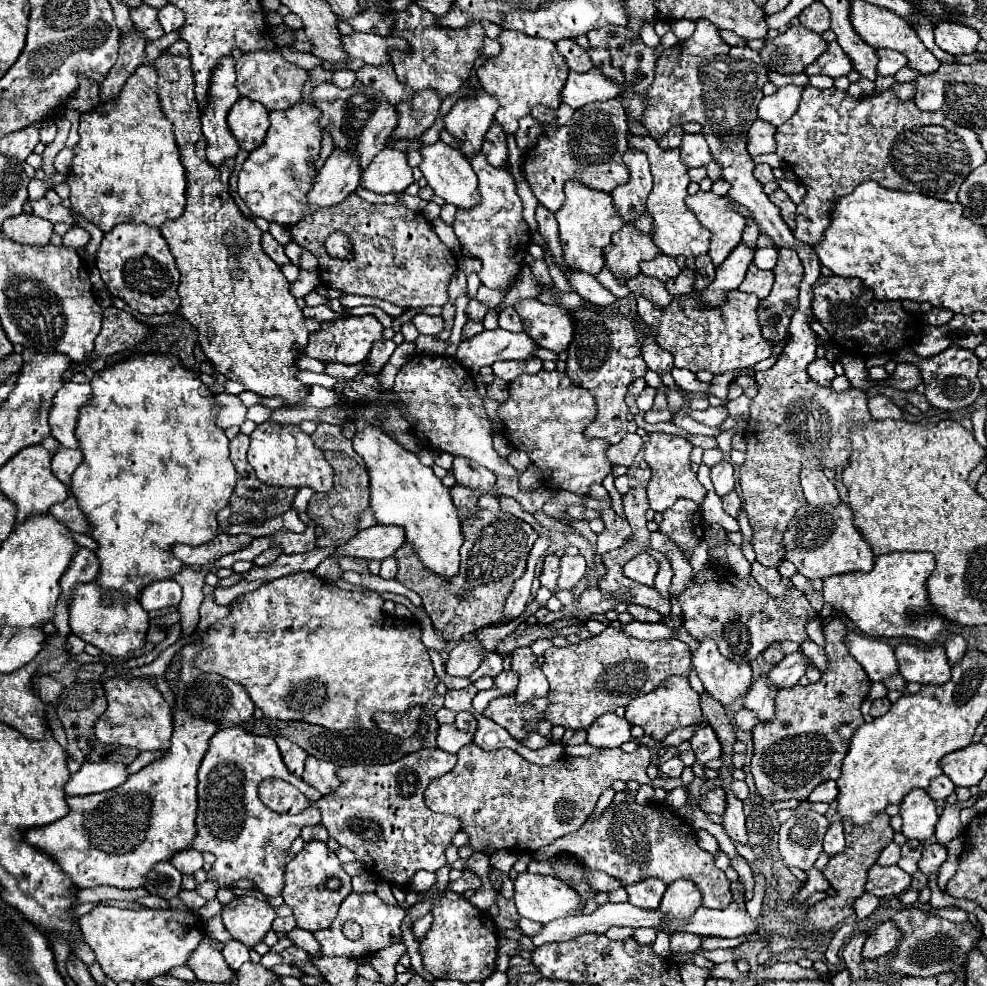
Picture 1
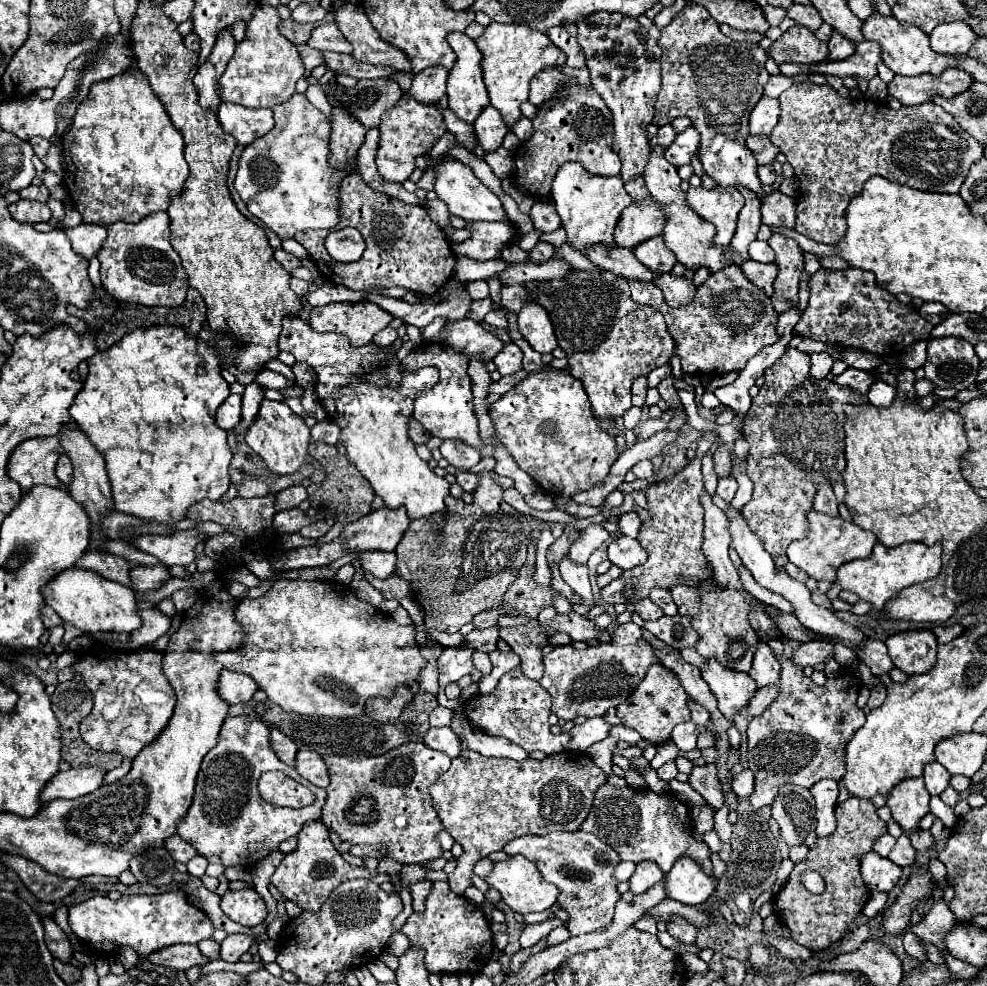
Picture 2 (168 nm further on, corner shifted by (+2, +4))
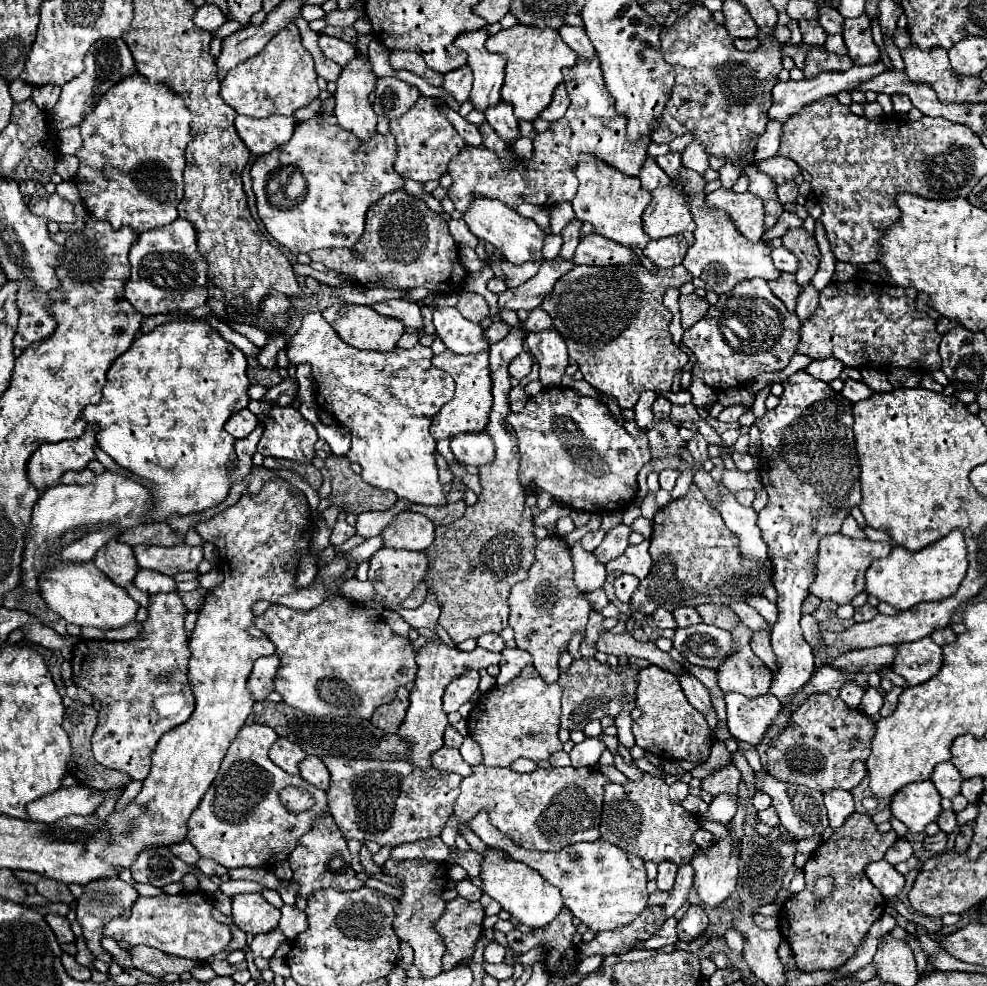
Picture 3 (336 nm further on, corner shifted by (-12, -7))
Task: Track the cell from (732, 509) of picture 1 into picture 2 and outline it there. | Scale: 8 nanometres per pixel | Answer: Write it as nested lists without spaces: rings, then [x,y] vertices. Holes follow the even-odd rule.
[[[725,477],[725,479],[719,479],[719,487],[717,487],[717,495],[723,499],[723,501],[731,501],[735,497],[735,491],[737,491],[737,483],[733,477]]]

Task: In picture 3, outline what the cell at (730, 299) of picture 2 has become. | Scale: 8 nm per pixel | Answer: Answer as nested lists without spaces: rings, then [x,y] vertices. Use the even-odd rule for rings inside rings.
[[[753,278],[741,282],[729,294],[719,296],[719,302],[711,308],[711,312],[683,332],[683,344],[689,346],[697,356],[693,374],[697,374],[713,390],[725,390],[731,386],[745,386],[751,382],[751,378],[763,372],[783,370],[799,344],[799,328],[801,328],[799,318],[785,310],[785,304],[769,290],[767,282]]]

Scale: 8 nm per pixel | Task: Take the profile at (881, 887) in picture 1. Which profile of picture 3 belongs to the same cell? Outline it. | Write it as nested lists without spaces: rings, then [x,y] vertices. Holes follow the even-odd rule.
[[[887,860],[871,862],[871,864],[865,868],[865,874],[867,874],[867,878],[873,882],[873,886],[875,886],[885,898],[897,896],[899,890],[903,888],[903,884],[905,884],[905,878],[903,878]]]

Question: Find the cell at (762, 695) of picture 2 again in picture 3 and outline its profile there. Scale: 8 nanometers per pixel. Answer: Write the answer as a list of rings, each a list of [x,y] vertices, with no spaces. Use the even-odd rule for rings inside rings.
[[[821,666],[819,670],[815,670],[813,678],[807,682],[807,686],[803,686],[803,690],[799,694],[795,694],[793,702],[803,702],[807,696],[811,694],[817,694],[817,692],[827,692],[831,688],[837,688],[841,690],[841,686],[845,684],[857,684],[861,688],[867,688],[867,674],[859,672],[859,674],[847,674],[847,672],[841,672],[833,666]]]

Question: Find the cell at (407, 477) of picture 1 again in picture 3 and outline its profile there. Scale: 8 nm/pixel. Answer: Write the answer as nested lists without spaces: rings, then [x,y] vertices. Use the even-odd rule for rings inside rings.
[[[311,312],[305,314],[301,330],[289,342],[287,356],[295,364],[309,362],[313,366],[317,404],[351,432],[353,444],[347,460],[361,464],[367,484],[393,490],[399,498],[415,504],[447,504],[437,478],[435,438],[429,434],[429,426],[443,404],[453,398],[455,382],[431,364],[431,348],[417,344],[411,350],[357,350],[339,338],[321,312]],[[309,354],[315,356],[309,358]]]

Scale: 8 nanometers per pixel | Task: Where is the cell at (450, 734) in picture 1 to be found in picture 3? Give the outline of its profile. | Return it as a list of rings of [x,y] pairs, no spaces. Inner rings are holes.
[[[441,748],[431,756],[431,764],[439,770],[439,772],[455,772],[461,776],[469,776],[471,774],[471,766],[461,758],[457,748]]]

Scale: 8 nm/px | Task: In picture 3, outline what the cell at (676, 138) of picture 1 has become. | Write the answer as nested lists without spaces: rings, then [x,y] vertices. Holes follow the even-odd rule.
[[[679,152],[658,156],[657,162],[659,162],[659,166],[665,170],[665,173],[669,176],[669,178],[673,178],[673,180],[675,180],[679,177],[678,169],[682,165],[681,154]]]

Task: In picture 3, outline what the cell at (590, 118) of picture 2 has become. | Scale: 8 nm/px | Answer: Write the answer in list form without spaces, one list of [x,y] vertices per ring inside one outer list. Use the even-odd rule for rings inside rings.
[[[593,56],[593,58],[577,58],[577,64],[573,68],[567,70],[565,74],[565,86],[567,86],[567,94],[569,94],[569,100],[571,100],[571,106],[567,110],[567,114],[557,120],[557,122],[551,122],[549,130],[541,132],[535,136],[535,146],[533,146],[533,156],[529,160],[521,160],[513,154],[515,158],[515,168],[503,168],[499,164],[499,158],[493,150],[487,150],[487,148],[473,148],[473,146],[465,146],[463,152],[459,152],[451,162],[449,162],[449,174],[453,178],[453,186],[449,188],[449,198],[453,200],[455,204],[455,210],[459,212],[467,212],[469,204],[483,196],[483,198],[493,198],[493,200],[499,200],[503,202],[505,206],[509,208],[515,208],[523,202],[527,204],[537,204],[537,206],[551,206],[551,204],[557,204],[557,202],[569,202],[575,198],[575,192],[577,192],[577,177],[575,175],[575,166],[579,162],[579,154],[583,152],[589,152],[589,154],[595,154],[599,156],[601,160],[605,160],[607,164],[615,166],[617,170],[621,170],[623,174],[629,174],[629,176],[637,176],[645,158],[647,158],[647,144],[649,140],[643,138],[639,140],[637,144],[629,142],[627,140],[627,116],[625,114],[619,114],[615,110],[615,98],[607,92],[605,88],[605,80],[603,80],[603,74],[601,74],[601,66],[599,66],[599,58]]]

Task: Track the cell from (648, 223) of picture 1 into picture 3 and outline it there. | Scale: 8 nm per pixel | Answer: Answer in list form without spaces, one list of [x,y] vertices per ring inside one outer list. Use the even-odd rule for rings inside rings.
[[[651,156],[645,160],[639,178],[641,178],[643,188],[647,188],[647,190],[655,190],[655,188],[665,186],[665,184],[671,182],[671,178],[669,178],[669,176],[667,176],[659,166],[657,166],[655,158],[651,158]]]

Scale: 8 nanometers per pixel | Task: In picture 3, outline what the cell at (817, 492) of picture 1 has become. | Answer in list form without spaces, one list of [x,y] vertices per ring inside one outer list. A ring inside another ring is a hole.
[[[847,516],[845,522],[843,522],[843,528],[841,528],[841,534],[843,536],[849,536],[849,538],[865,538],[865,532],[859,530],[857,522],[853,516]]]

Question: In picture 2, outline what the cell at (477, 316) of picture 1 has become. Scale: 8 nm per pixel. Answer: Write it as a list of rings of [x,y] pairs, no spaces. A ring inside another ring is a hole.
[[[479,279],[479,281],[471,281],[467,283],[467,293],[469,293],[469,299],[471,301],[481,301],[489,295],[489,289],[487,289],[487,281]]]

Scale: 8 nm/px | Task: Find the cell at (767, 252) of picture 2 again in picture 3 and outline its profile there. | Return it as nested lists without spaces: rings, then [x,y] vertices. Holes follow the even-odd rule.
[[[781,246],[781,248],[773,248],[771,258],[773,258],[775,266],[777,266],[781,272],[795,274],[797,268],[799,268],[799,260],[797,260],[797,256],[795,256],[791,250],[787,250],[785,246]]]

